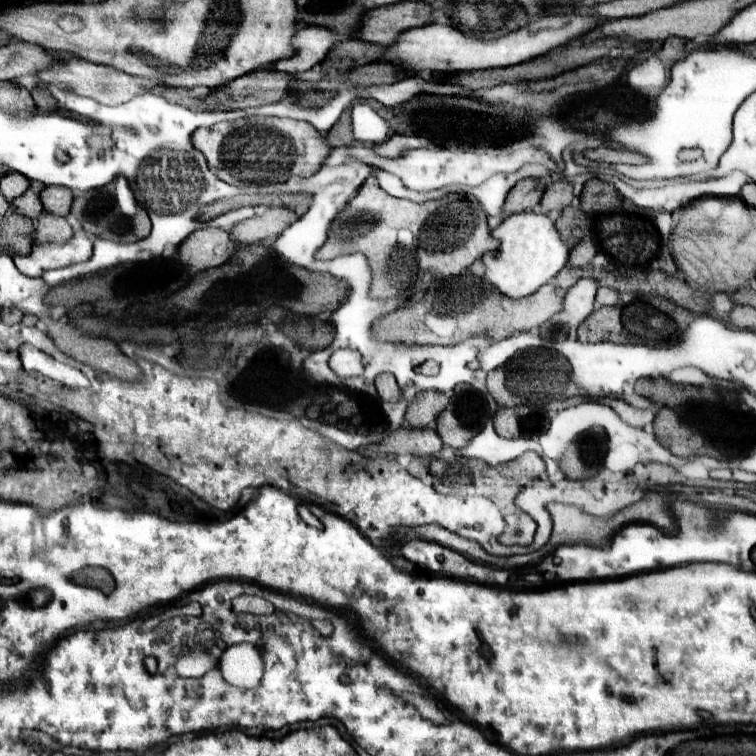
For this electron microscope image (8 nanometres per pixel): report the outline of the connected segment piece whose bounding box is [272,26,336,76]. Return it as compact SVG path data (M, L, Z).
M304 26L292 38L292 46L296 50L294 56L286 60L278 60L272 66L272 70L286 72L290 76L306 72L326 58L326 52L334 46L334 42L336 42L334 34L328 28Z

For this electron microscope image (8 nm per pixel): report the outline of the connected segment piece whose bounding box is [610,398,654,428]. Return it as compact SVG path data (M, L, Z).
M610 398L610 408L630 426L634 428L650 428L652 426L652 420L654 420L654 412L652 410L638 410L622 400L616 400L616 398Z

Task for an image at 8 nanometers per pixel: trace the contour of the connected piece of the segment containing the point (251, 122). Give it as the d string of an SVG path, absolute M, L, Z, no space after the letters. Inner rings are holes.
M260 116L240 118L234 122L220 122L210 128L198 128L192 134L192 146L204 154L208 168L220 180L224 180L228 184L236 184L236 186L240 186L242 182L246 182L246 184L250 184L250 182L276 184L276 182L288 180L288 176L302 176L302 178L312 176L314 172L320 170L320 164L330 154L330 146L316 132L316 128L312 124L290 120L290 118L264 118L264 116L262 118Z

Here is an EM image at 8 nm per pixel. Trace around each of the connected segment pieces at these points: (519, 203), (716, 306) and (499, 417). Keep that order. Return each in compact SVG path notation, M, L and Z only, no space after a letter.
M520 180L506 196L504 202L504 216L526 212L526 210L536 210L540 204L544 192L544 182L542 180Z
M714 294L710 302L712 302L712 316L716 316L716 318L724 318L734 306L728 294Z
M500 408L494 416L494 428L502 438L520 436L520 420L514 408Z

